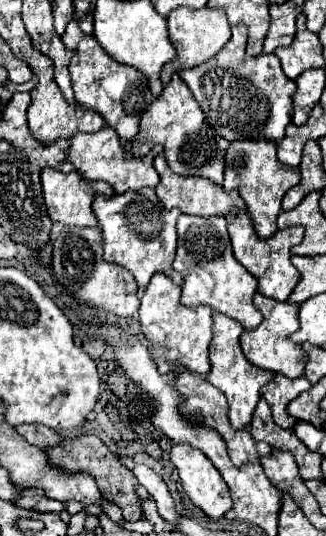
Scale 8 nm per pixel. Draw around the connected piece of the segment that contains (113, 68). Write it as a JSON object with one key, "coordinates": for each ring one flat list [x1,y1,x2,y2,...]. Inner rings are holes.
{"coordinates":[[75,19,67,25,65,33,61,35,61,41,65,43,67,49,75,53,69,63,75,101,87,109,95,109,107,121,107,125,111,125,117,131,121,141,133,139,139,131,141,113,153,101,153,95,145,83,143,73,137,71,135,67,127,67,111,59,93,35,87,35,79,29,79,23]]}

